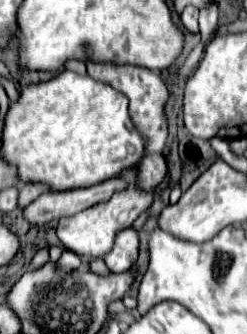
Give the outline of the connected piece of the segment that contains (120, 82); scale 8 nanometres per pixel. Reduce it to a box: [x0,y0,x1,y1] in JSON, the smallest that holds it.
[88,64,168,154]

